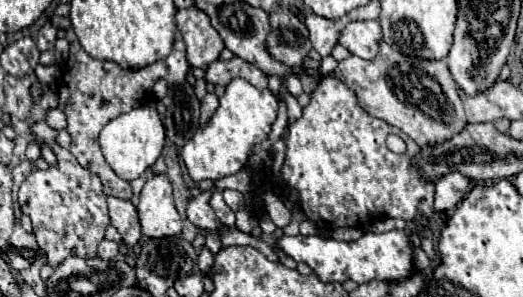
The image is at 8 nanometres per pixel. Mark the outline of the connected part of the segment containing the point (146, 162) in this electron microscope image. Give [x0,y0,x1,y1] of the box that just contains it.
[100,106,166,182]

